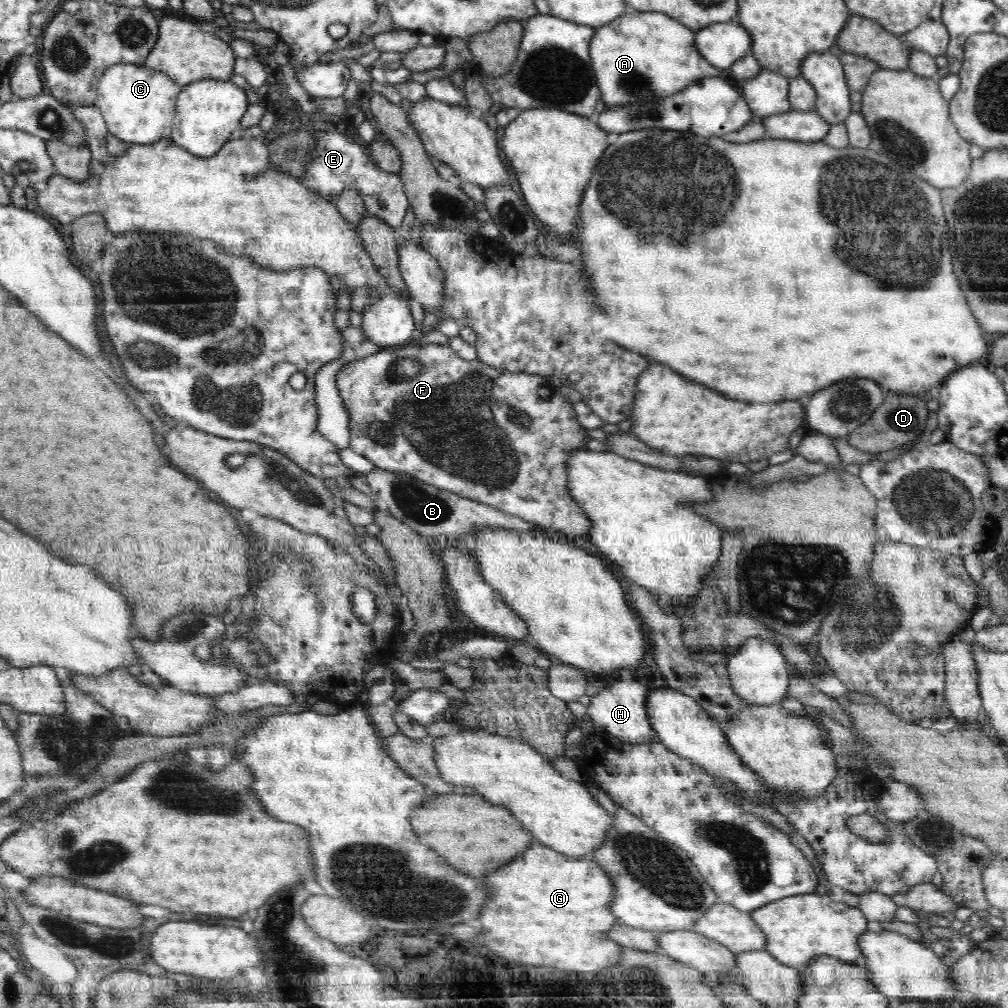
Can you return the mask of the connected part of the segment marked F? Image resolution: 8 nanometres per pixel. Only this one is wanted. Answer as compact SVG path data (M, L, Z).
M396 345L382 348L382 352L376 352L366 358L345 364L338 372L337 385L349 416L350 440L347 447L371 460L379 469L409 474L411 477L416 477L438 489L452 491L461 497L485 503L508 514L520 516L528 522L538 524L541 529L552 528L552 532L562 530L565 536L580 536L580 540L583 540L588 536L588 528L590 528L590 536L592 536L592 522L584 514L582 507L570 496L567 487L568 471L564 462L568 452L574 448L584 448L584 440L588 440L584 434L584 427L576 420L573 408L570 408L570 404L560 396L560 393L554 392L549 399L538 394L540 386L546 384L544 376L528 374L527 371L510 370L504 374L504 372L500 372L500 369L502 367L491 366L490 363L483 362L482 359L464 359L448 346L398 348Z

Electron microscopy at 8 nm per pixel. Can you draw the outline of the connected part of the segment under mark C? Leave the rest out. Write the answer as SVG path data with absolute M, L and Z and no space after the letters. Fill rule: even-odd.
M132 63L110 66L97 87L94 103L102 113L109 135L132 145L152 145L171 139L178 92L183 87L166 74Z

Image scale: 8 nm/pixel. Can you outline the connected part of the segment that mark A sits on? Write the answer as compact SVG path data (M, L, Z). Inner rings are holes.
M628 11L599 26L592 37L589 55L606 109L638 105L640 100L654 103L674 97L689 85L718 78L721 73L696 49L696 32L664 13Z

